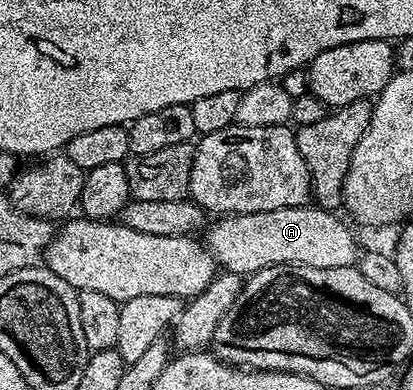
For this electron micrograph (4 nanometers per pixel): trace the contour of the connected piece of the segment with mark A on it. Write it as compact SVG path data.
M316 205L246 215L226 215L214 218L214 223L212 220L208 224L203 242L209 248L214 264L230 275L248 277L262 271L264 267L352 267L358 262L359 248L357 249L357 243L349 232L350 224L345 224L337 217L334 212Z

